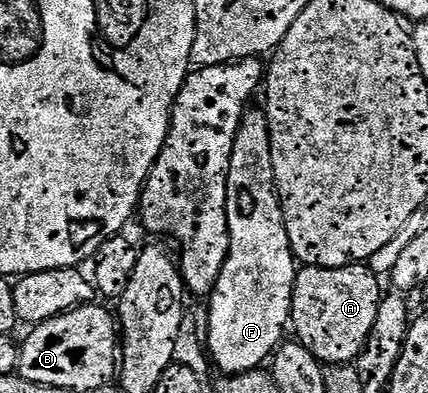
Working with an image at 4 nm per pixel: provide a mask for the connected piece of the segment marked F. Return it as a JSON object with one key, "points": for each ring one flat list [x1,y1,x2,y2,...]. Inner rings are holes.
{"points":[[248,108,243,114,243,122,239,128,239,134,236,137,235,150,232,155,231,170,228,175,228,187,233,191,228,199,228,235,231,242,229,243,229,251,227,258,223,264,221,275,217,279,215,288,209,294,211,300,211,310,207,313,207,335,205,334,205,345,217,369,221,369,221,373,226,376,235,376,239,373,249,373,262,368,266,360,274,354,275,350,282,344,284,340,283,332,289,329,291,319,291,300,295,298,295,286,297,284,297,258,291,249,291,240,289,239,289,231,287,230,287,220,283,217,283,202,279,196,279,187,275,184,275,168,273,167,273,155,271,154,271,132,269,132,269,123,267,122,266,112,262,108]]}

